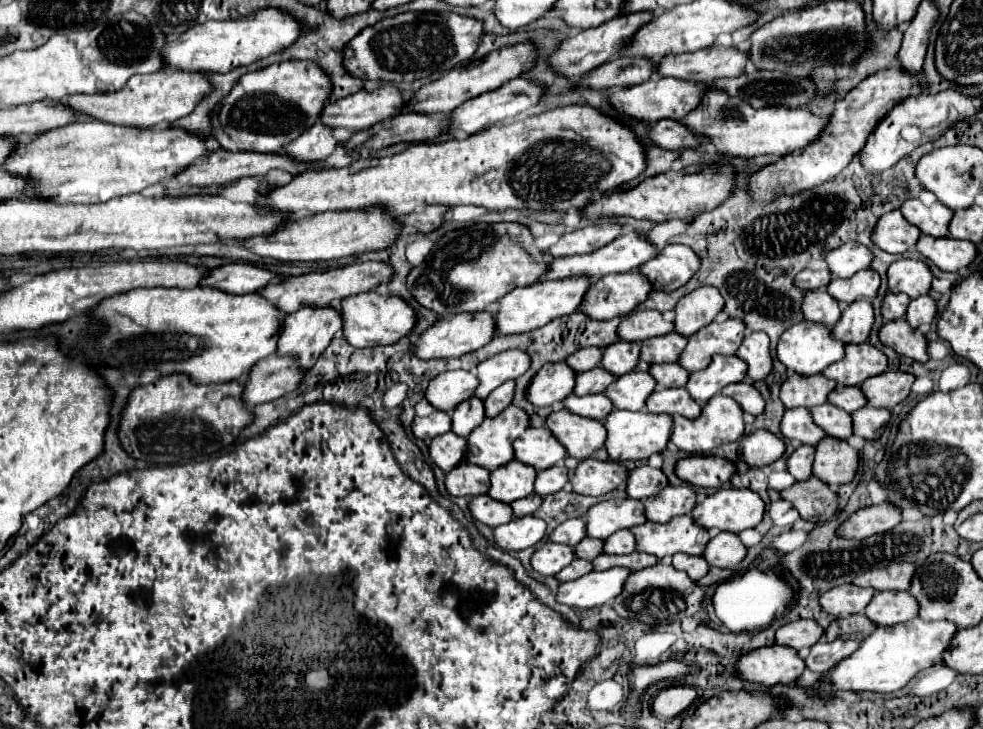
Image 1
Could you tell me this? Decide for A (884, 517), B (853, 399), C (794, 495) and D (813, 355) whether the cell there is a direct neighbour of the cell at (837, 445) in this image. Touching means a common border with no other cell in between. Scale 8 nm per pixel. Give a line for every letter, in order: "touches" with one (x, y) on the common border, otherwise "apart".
A: apart
B: apart
C: touches (824, 482)
D: apart

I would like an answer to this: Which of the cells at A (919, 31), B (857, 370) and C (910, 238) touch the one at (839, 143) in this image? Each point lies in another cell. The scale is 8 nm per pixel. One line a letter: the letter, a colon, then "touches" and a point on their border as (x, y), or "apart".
A: touches (906, 75)
B: apart
C: apart

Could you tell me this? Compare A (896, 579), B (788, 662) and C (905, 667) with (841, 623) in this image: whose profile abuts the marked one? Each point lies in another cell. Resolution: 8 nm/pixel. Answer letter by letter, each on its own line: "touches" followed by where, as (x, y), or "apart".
A: apart
B: apart
C: touches (867, 636)

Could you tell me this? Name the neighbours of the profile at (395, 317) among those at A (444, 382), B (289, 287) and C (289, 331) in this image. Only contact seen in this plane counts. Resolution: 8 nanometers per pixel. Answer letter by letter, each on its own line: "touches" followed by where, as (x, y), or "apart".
A: apart
B: touches (355, 294)
C: touches (341, 318)

